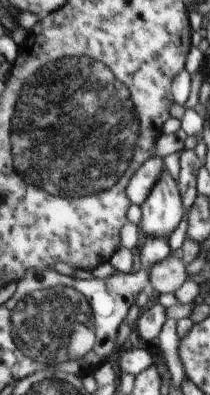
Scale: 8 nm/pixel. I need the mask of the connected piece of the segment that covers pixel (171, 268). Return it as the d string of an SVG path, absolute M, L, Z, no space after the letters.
M170 253L163 260L153 263L148 273L152 290L159 294L174 293L186 279L182 259Z

